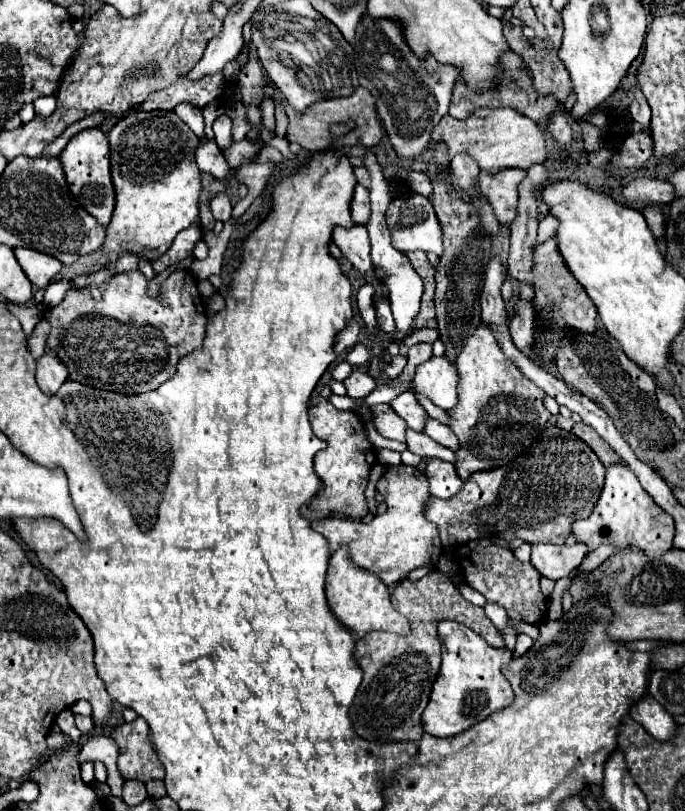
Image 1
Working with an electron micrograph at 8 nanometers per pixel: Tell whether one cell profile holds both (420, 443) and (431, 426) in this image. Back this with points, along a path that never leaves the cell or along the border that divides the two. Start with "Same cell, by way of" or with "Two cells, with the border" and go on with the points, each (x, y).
Two cells, with the border (424, 432), (443, 447), (448, 447), (451, 451), (455, 452)

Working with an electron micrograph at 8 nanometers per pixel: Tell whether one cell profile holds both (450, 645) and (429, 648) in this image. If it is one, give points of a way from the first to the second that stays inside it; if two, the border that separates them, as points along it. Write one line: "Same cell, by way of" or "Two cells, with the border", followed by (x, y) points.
Two cells, with the border (432, 688), (433, 683), (437, 680), (442, 663), (438, 634), (438, 624), (441, 621), (458, 621), (470, 627), (490, 645)

